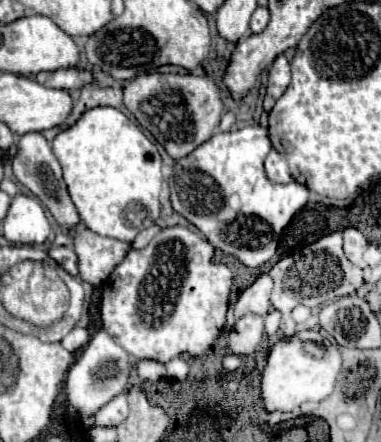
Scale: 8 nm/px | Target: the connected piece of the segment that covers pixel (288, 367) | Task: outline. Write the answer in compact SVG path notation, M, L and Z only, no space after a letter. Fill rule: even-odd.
M299 332L293 338L279 340L267 358L267 366L261 378L261 394L265 402L265 410L281 410L291 412L299 408L307 400L323 400L327 398L341 374L341 352L319 332Z

